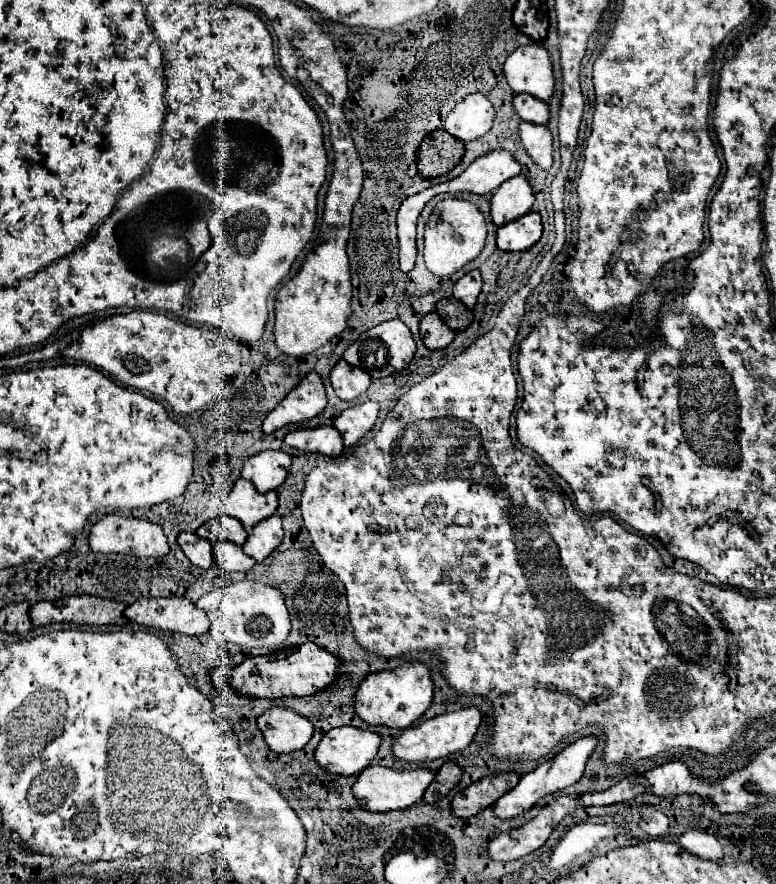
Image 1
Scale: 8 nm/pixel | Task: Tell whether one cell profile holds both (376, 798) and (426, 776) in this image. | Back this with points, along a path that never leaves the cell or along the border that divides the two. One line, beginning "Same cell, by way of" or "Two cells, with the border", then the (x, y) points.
Same cell, by way of (404, 789)

